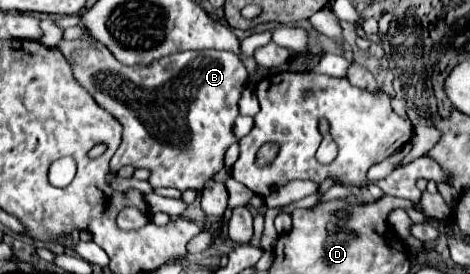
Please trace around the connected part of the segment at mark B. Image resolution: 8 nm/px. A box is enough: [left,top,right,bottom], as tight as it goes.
[59,36,249,190]

